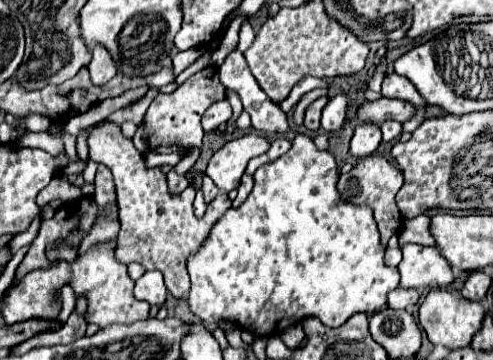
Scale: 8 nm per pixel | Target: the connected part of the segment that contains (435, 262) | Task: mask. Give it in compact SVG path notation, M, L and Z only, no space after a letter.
M407 243L401 247L403 259L399 263L401 285L403 289L431 289L431 287L449 287L455 277L451 273L449 261L437 251L437 247L421 247Z

